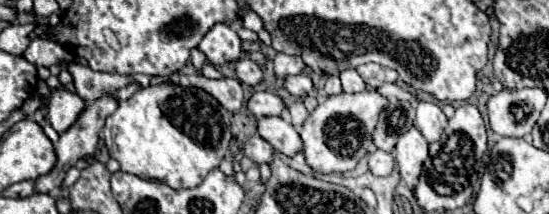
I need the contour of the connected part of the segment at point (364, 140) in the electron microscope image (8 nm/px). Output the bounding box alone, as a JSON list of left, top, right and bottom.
[299,89,389,173]

